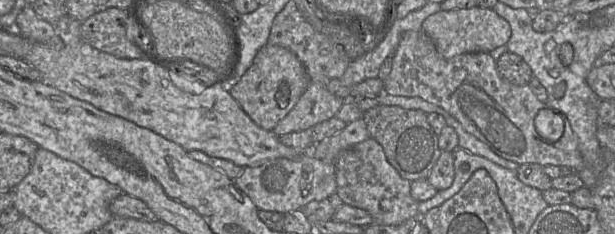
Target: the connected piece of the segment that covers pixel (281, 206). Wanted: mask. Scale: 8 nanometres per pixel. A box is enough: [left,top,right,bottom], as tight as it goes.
[234,156,337,214]

